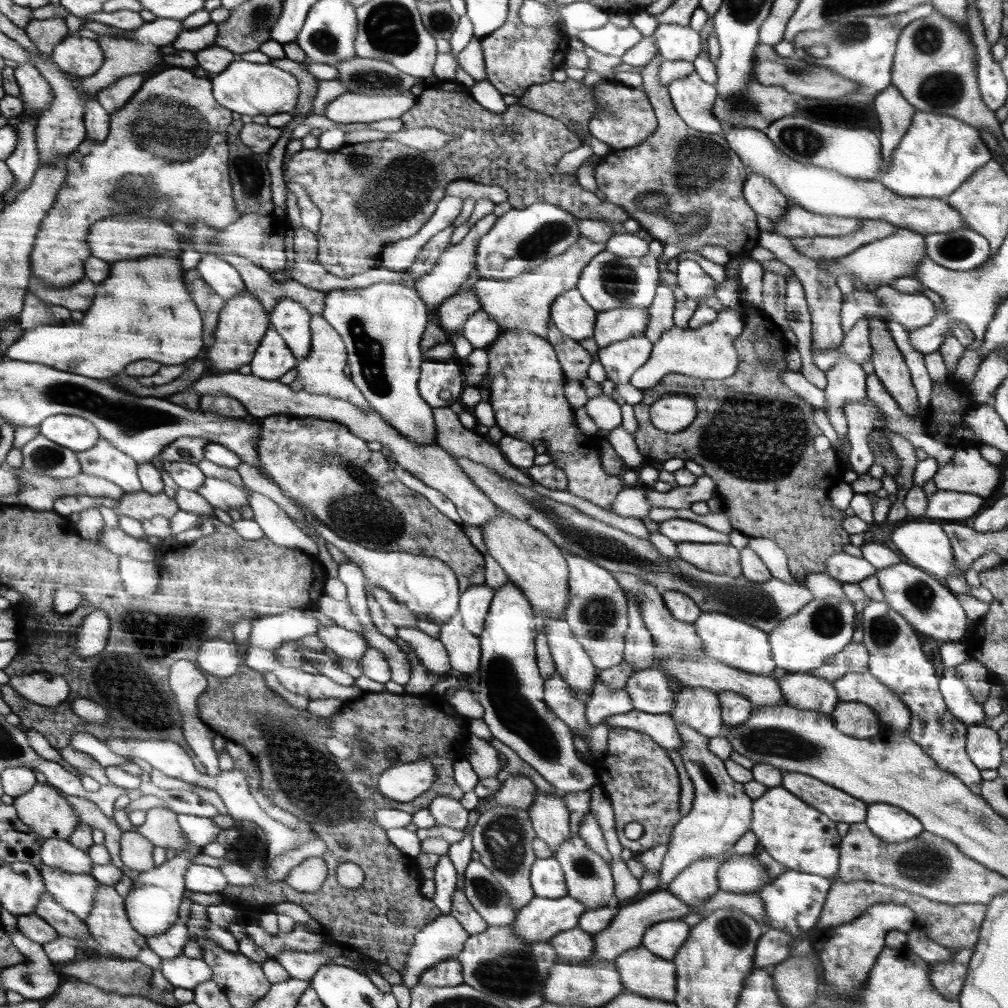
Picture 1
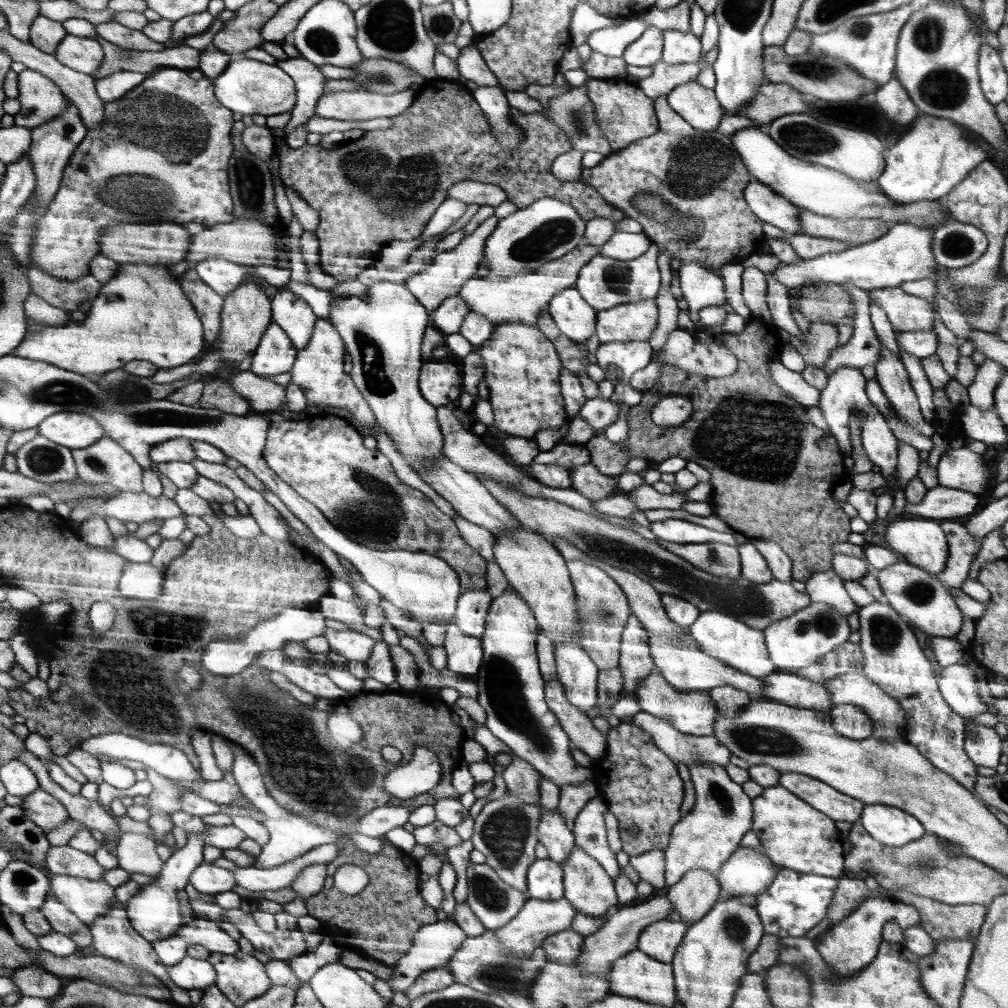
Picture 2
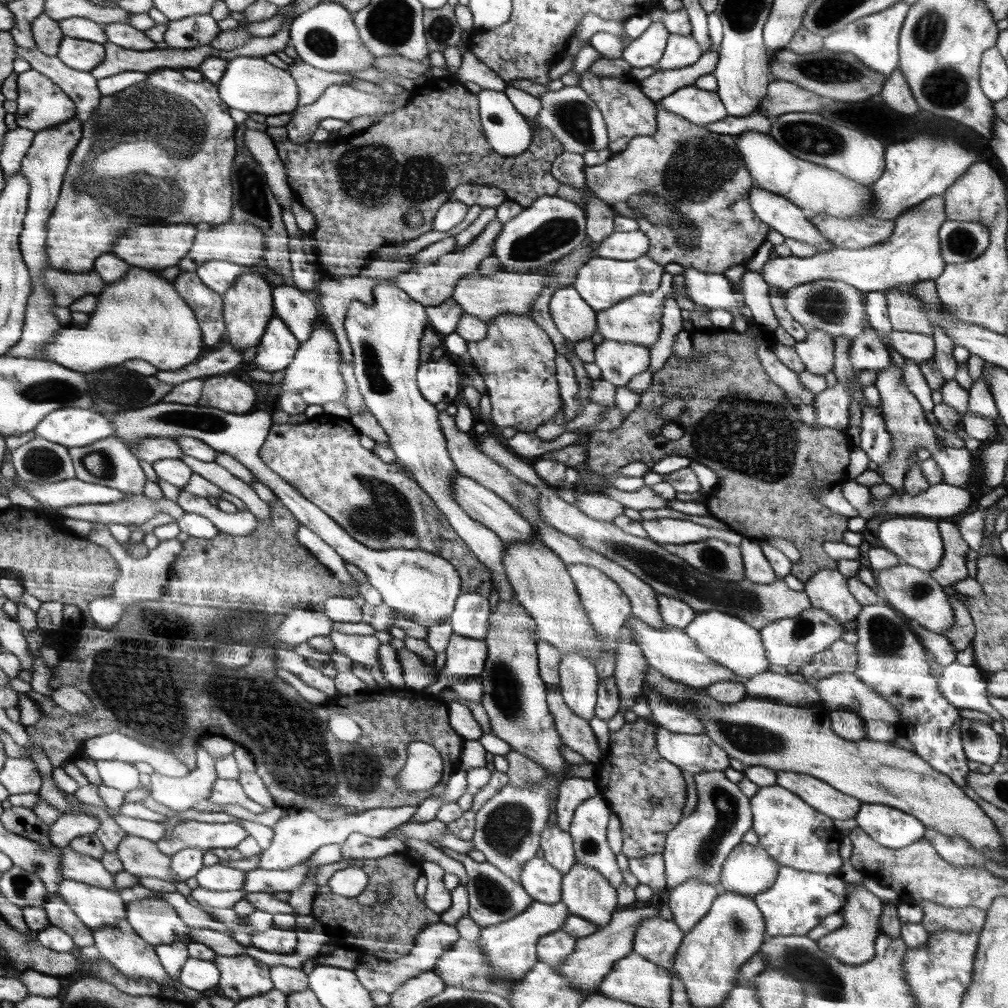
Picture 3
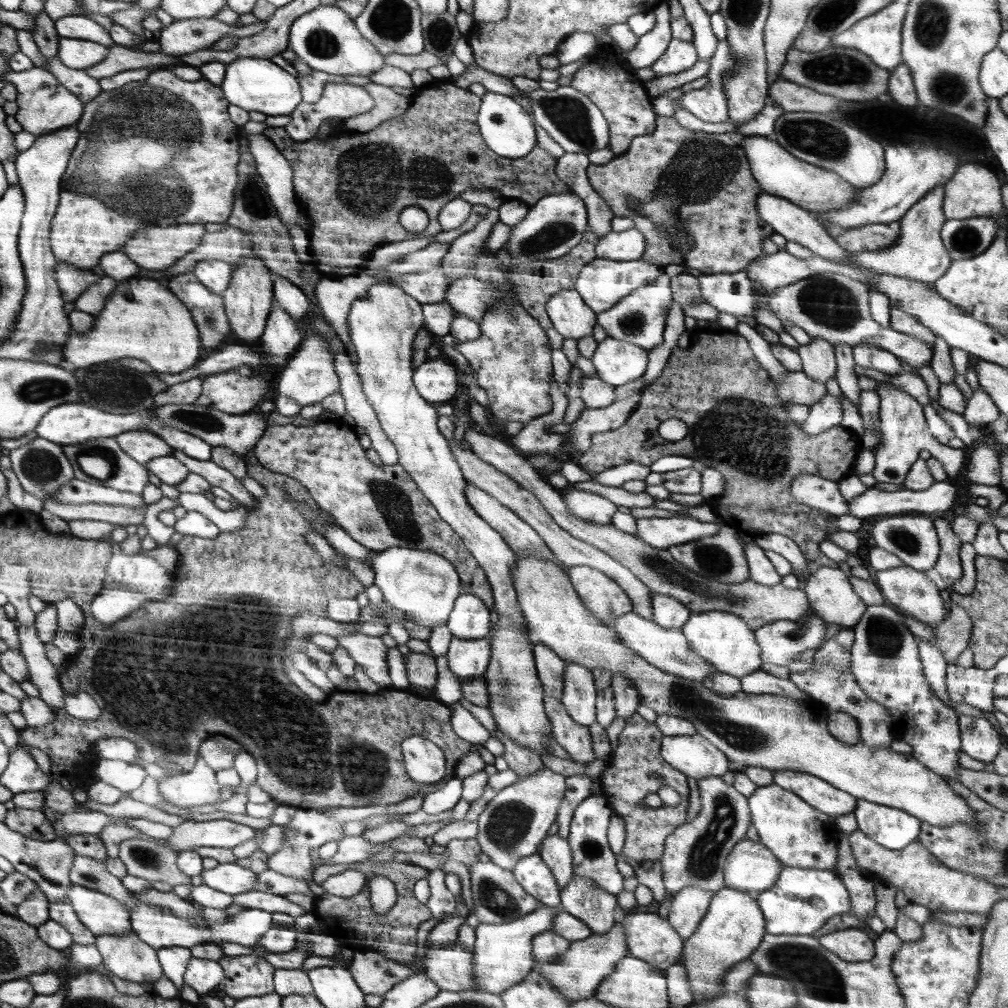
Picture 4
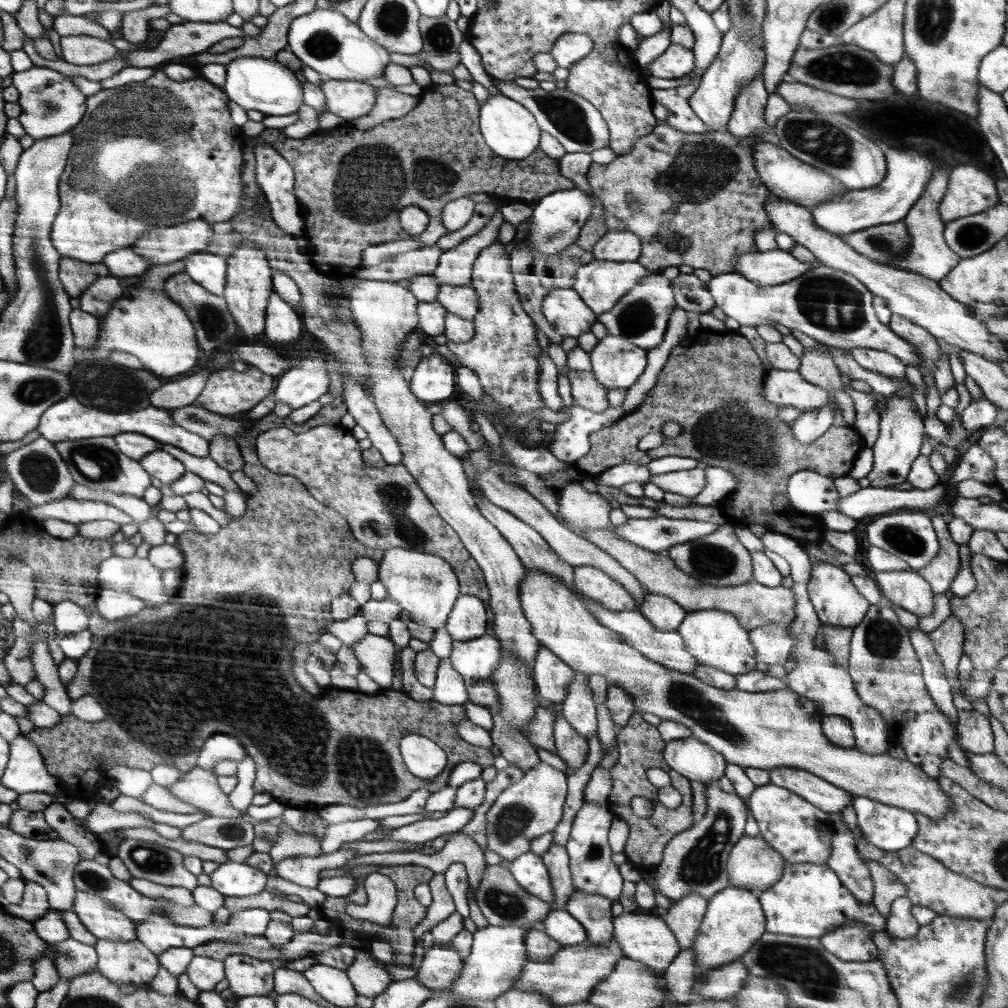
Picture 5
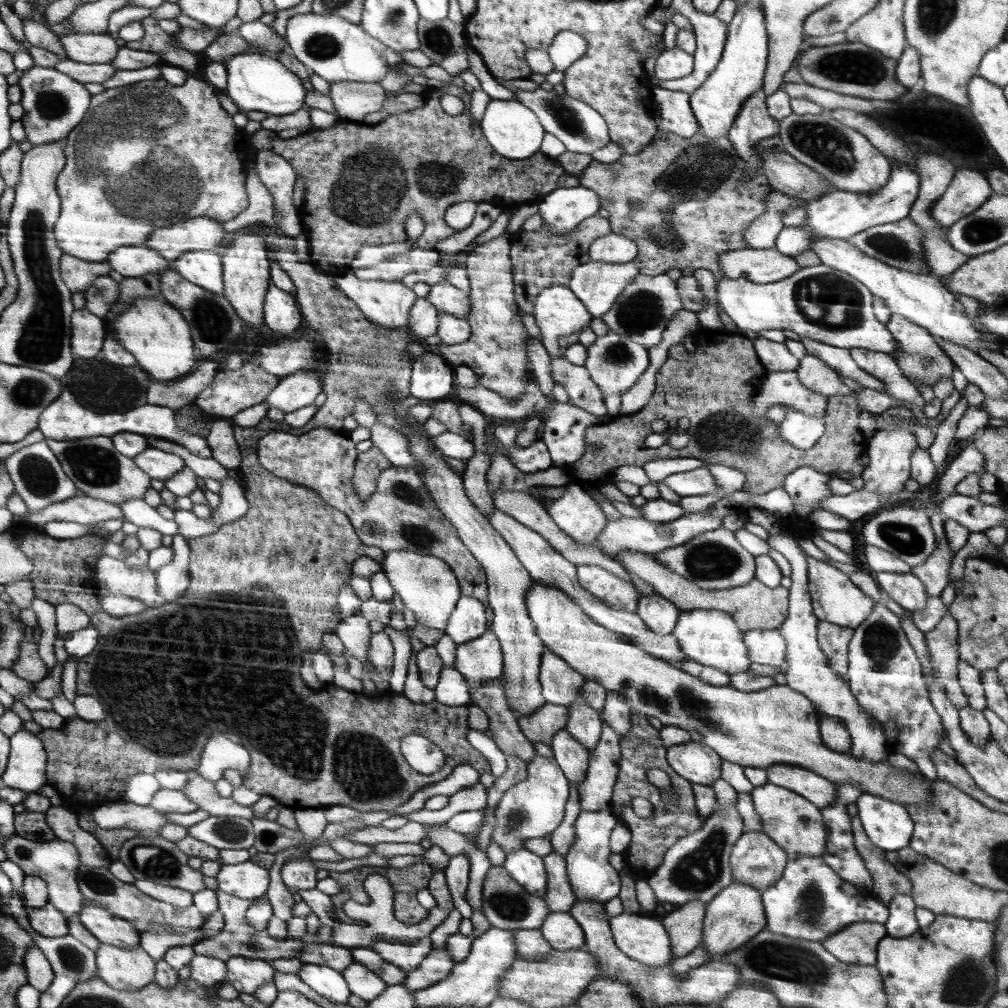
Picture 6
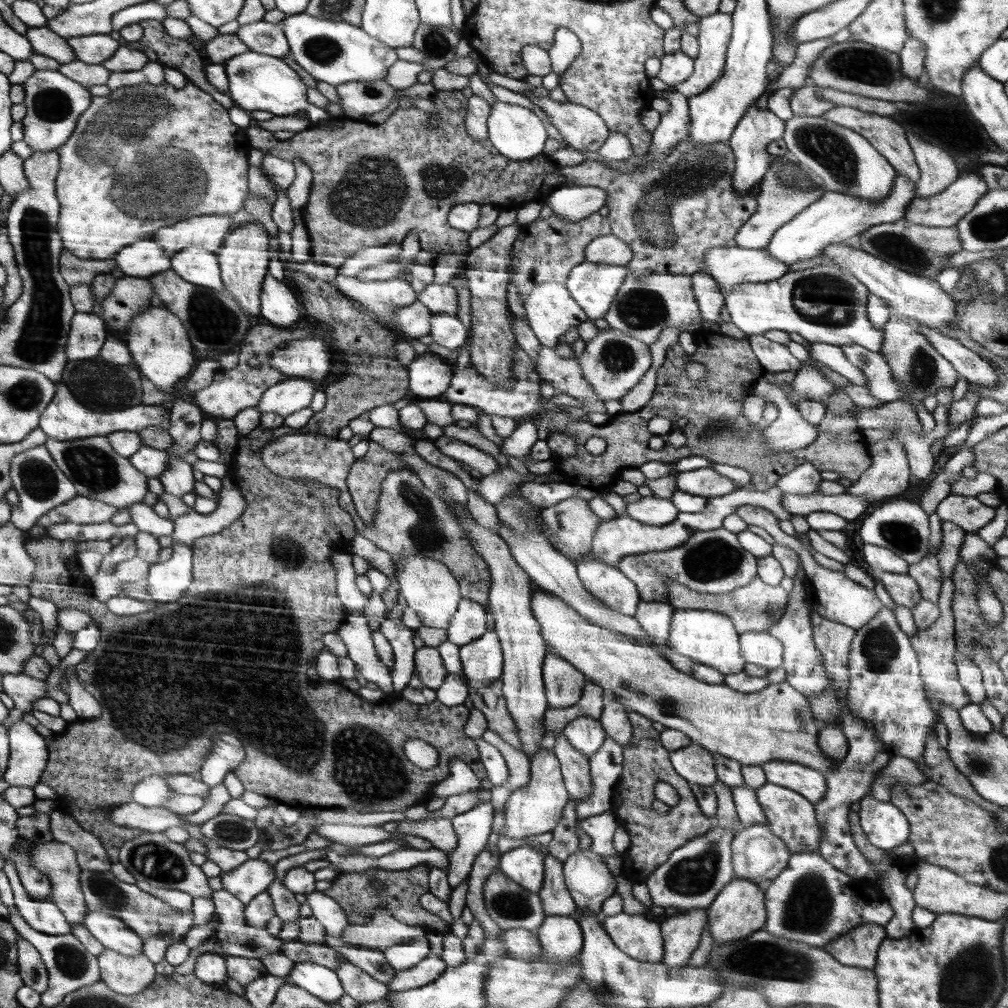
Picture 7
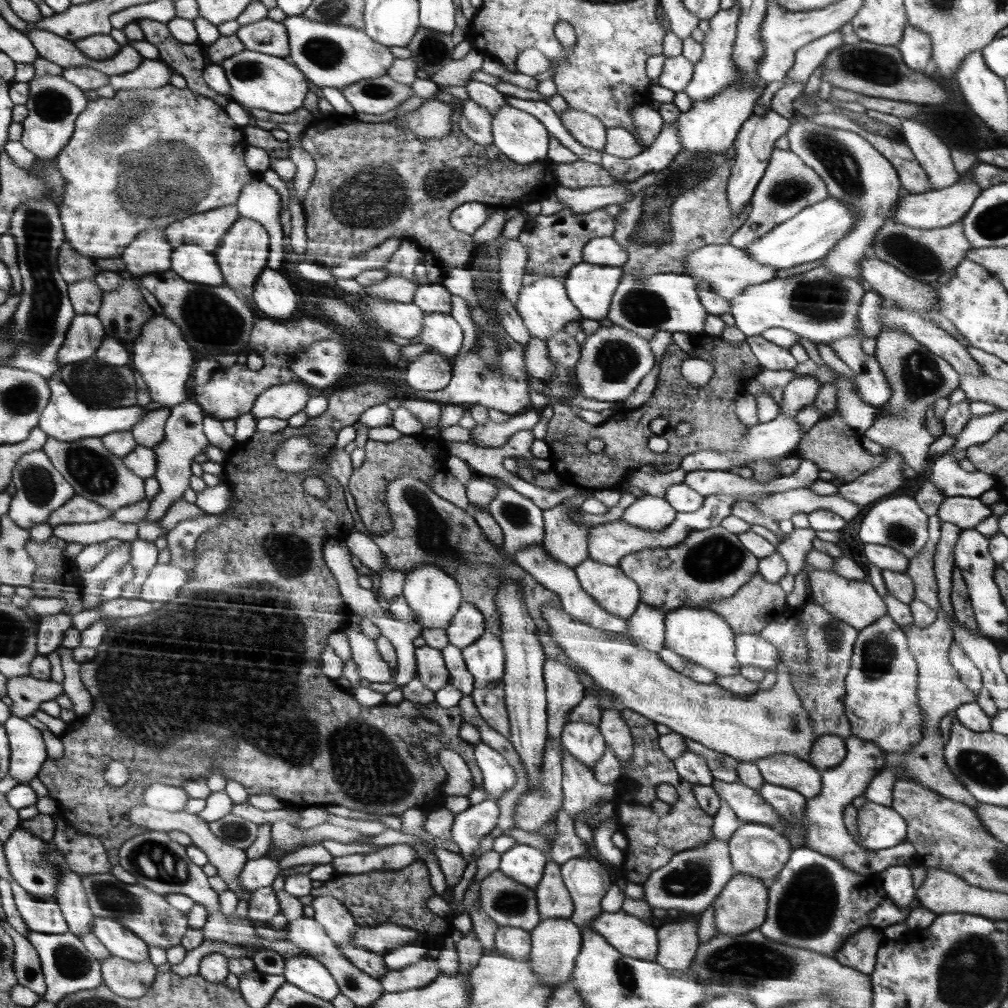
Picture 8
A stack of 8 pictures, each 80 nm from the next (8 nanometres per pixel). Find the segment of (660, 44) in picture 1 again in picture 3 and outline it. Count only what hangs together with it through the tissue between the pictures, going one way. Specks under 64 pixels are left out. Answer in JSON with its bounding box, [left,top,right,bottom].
[655,33,700,70]

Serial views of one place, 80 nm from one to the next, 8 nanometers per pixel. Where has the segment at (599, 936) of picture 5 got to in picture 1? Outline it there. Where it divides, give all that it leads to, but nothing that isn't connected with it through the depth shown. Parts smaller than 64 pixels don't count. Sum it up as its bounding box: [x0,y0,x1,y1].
[553,833,614,910]

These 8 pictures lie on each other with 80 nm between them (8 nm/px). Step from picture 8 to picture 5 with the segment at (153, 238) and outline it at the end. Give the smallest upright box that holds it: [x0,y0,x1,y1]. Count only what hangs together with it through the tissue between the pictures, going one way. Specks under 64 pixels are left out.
[101,248,156,278]

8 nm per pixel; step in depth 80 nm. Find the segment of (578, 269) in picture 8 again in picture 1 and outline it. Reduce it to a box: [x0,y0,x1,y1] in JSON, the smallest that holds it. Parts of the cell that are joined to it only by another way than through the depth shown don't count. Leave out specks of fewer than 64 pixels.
[577,238,665,314]

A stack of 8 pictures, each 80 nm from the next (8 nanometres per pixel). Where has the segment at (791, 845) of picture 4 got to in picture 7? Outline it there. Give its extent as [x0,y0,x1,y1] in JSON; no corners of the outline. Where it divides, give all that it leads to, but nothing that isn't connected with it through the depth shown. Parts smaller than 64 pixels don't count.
[755,782,821,855]

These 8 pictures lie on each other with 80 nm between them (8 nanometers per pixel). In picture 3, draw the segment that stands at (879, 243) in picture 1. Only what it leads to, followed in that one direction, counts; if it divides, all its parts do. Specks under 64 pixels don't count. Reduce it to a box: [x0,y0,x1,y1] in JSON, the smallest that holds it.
[761,196,946,293]

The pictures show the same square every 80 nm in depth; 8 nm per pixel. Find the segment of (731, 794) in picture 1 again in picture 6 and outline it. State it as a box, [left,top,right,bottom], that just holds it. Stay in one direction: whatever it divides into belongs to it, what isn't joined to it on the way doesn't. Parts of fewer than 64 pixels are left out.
[647,802,744,908]

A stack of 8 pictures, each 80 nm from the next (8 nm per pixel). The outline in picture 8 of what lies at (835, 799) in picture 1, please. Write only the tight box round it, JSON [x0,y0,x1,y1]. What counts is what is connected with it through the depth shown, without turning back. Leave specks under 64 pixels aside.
[754,754,821,798]

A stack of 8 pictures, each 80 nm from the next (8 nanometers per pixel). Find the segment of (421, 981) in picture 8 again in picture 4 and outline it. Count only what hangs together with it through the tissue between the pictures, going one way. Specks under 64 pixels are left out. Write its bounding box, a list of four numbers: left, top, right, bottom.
[423,943,477,992]

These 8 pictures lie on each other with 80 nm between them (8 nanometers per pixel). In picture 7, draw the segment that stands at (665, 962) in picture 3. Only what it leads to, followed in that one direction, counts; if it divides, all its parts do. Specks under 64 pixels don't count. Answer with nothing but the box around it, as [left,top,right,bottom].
[602,911,665,963]

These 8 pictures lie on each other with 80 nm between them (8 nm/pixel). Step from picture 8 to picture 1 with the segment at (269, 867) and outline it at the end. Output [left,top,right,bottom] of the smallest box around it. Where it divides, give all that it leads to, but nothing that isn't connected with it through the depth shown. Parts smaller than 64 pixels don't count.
[185,864,228,894]

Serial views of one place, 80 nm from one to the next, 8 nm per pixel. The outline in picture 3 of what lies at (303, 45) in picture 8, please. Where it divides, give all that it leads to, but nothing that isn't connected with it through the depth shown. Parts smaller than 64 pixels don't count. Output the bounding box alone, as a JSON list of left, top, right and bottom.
[290,1,376,73]

